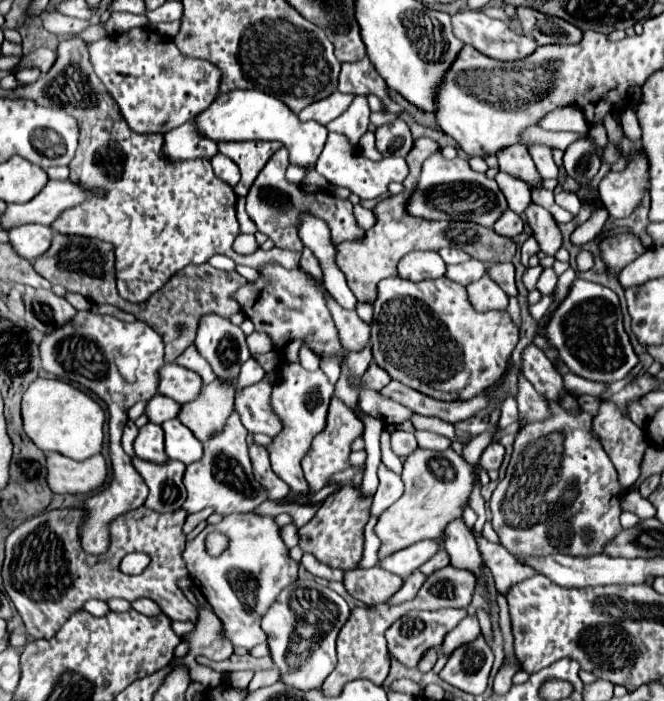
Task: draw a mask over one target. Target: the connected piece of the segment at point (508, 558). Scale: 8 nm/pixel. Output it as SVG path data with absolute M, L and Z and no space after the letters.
M476 538L476 542L480 546L480 554L484 556L488 568L494 574L496 590L500 594L506 596L508 588L512 588L512 584L538 574L538 572L534 572L534 568L526 568L526 564L518 564L518 560L502 544L492 544L484 538Z

